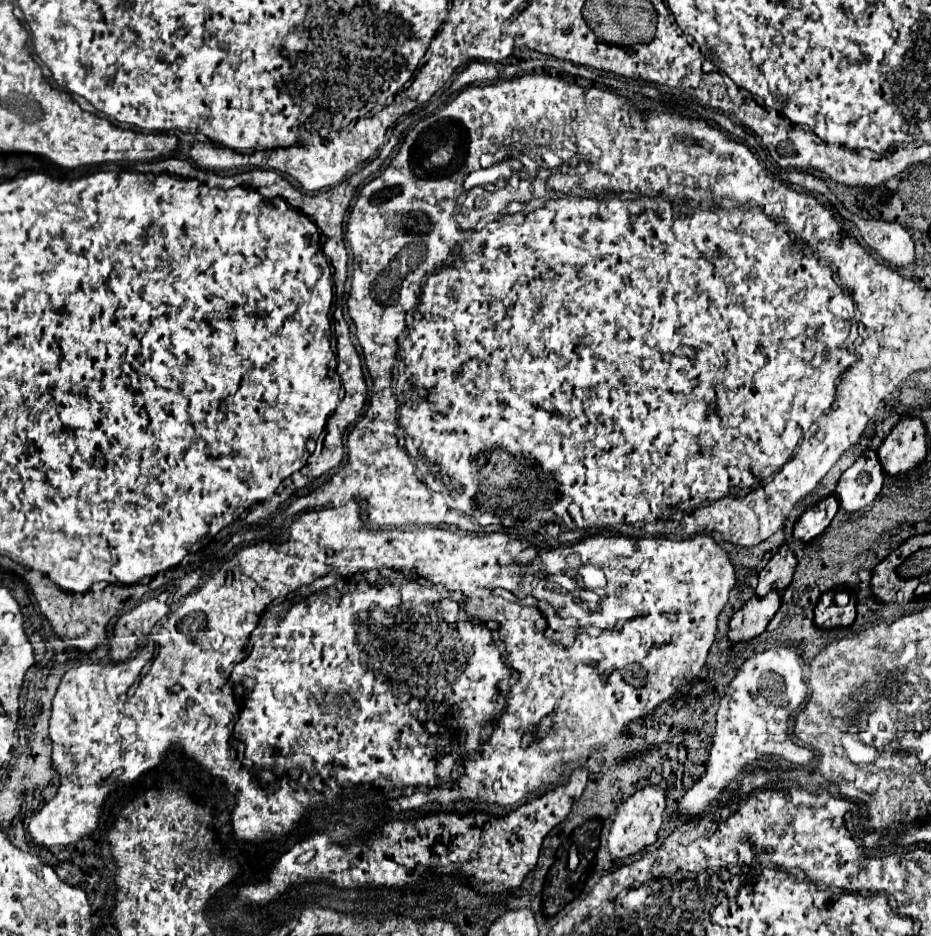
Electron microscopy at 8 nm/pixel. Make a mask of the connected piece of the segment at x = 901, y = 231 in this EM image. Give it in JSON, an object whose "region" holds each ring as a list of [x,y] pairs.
{"region":[[[856,220],[856,226],[869,248],[896,268],[914,264],[914,242],[908,230],[898,222],[884,220]]]}

